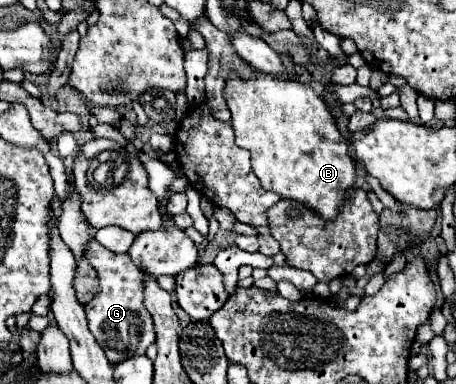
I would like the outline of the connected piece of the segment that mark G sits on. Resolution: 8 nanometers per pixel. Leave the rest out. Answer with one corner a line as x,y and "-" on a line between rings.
92,241
88,245
88,263
98,271
100,279
100,293
84,305
86,319
90,325
92,335
104,349
108,361
120,363
128,357
144,355
146,349
156,341
154,323
150,313
144,309
142,303
142,279
144,271
138,269
128,253
112,253
110,249
102,247
98,241

